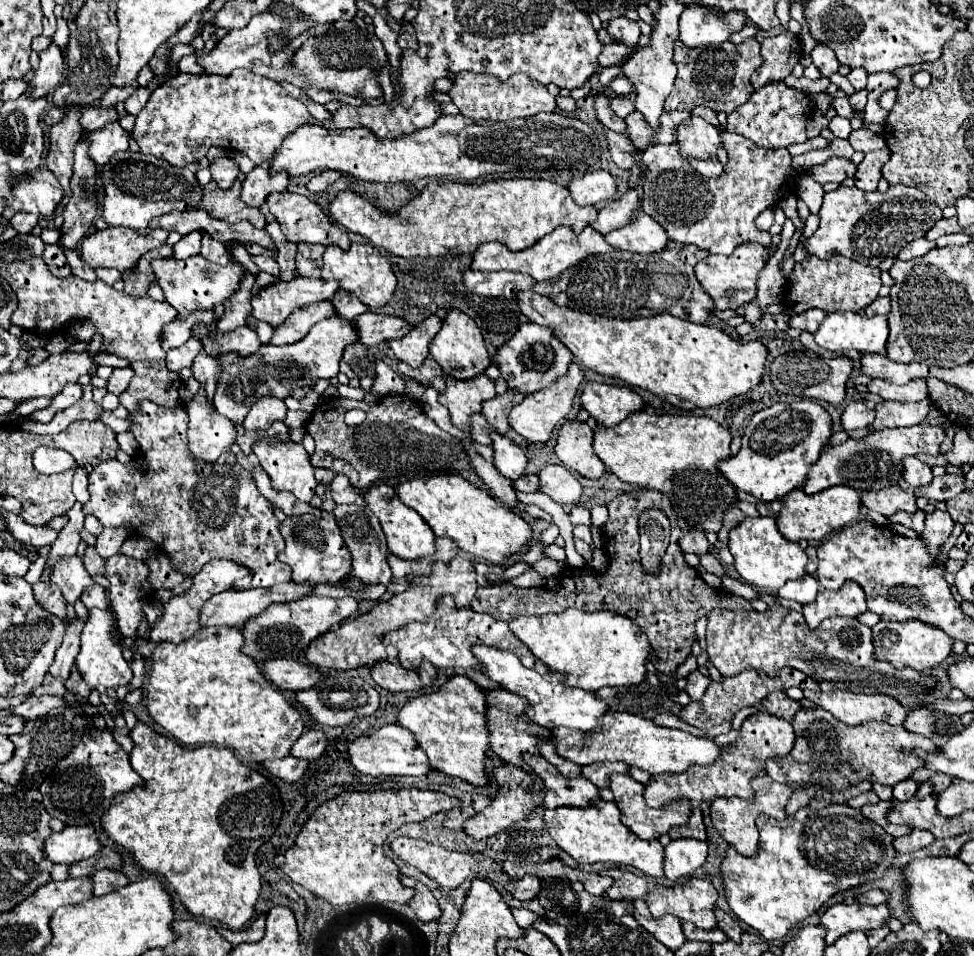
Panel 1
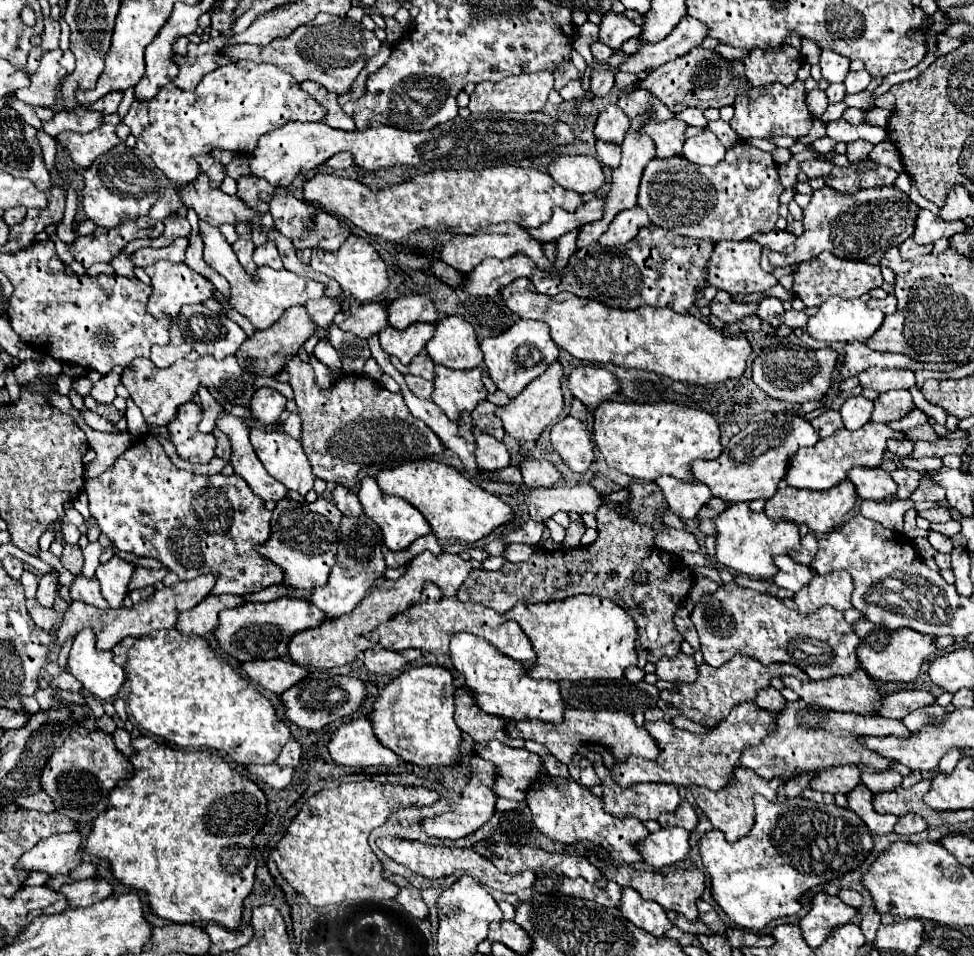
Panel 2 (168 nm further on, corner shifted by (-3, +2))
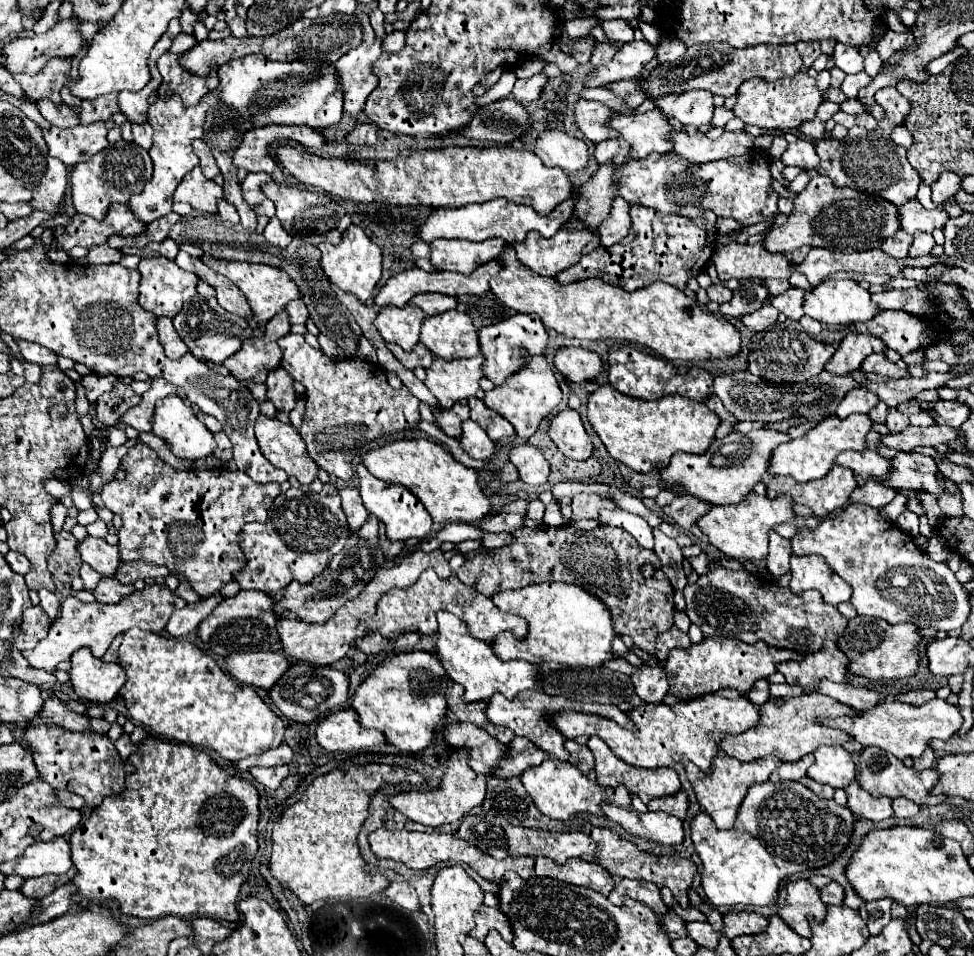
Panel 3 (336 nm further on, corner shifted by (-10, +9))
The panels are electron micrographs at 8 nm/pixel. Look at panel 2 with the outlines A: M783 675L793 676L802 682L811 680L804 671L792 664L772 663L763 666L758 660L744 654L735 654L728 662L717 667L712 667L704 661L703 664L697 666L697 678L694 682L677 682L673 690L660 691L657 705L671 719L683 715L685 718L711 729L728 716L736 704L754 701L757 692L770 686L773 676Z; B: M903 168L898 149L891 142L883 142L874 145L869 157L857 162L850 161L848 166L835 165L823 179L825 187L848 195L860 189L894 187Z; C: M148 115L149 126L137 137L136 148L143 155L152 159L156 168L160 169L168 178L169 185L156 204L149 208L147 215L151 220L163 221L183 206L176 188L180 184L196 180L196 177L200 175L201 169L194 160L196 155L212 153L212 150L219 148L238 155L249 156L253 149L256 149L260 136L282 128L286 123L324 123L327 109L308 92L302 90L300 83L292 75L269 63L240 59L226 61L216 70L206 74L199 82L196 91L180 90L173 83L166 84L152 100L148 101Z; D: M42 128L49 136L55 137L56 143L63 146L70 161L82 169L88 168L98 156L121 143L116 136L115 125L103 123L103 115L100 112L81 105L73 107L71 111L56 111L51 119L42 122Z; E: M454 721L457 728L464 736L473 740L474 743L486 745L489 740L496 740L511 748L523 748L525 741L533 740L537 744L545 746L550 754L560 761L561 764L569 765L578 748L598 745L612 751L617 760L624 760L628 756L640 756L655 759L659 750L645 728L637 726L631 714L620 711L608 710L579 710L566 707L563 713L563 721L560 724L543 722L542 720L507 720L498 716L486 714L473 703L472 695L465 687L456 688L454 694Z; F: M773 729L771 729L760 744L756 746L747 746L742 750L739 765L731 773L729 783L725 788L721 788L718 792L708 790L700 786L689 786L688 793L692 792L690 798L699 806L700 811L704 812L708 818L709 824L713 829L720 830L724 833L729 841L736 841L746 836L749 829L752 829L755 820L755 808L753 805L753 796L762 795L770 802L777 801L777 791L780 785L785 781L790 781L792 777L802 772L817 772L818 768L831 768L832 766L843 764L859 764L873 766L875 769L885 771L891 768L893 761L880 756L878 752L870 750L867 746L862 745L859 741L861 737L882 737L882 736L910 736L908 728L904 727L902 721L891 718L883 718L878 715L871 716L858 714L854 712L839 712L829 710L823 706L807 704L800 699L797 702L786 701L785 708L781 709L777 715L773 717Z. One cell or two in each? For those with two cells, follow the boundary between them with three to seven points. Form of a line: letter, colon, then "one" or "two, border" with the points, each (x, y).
A: one
B: two, border (869, 157), (879, 163), (892, 167), (898, 173)
C: one
D: two, border (103, 123), (85, 133), (64, 130), (54, 136)
E: two, border (508, 720), (504, 724), (504, 730), (512, 737), (519, 737), (525, 740)
F: two, border (739, 765), (748, 767), (766, 778), (776, 776), (783, 781)

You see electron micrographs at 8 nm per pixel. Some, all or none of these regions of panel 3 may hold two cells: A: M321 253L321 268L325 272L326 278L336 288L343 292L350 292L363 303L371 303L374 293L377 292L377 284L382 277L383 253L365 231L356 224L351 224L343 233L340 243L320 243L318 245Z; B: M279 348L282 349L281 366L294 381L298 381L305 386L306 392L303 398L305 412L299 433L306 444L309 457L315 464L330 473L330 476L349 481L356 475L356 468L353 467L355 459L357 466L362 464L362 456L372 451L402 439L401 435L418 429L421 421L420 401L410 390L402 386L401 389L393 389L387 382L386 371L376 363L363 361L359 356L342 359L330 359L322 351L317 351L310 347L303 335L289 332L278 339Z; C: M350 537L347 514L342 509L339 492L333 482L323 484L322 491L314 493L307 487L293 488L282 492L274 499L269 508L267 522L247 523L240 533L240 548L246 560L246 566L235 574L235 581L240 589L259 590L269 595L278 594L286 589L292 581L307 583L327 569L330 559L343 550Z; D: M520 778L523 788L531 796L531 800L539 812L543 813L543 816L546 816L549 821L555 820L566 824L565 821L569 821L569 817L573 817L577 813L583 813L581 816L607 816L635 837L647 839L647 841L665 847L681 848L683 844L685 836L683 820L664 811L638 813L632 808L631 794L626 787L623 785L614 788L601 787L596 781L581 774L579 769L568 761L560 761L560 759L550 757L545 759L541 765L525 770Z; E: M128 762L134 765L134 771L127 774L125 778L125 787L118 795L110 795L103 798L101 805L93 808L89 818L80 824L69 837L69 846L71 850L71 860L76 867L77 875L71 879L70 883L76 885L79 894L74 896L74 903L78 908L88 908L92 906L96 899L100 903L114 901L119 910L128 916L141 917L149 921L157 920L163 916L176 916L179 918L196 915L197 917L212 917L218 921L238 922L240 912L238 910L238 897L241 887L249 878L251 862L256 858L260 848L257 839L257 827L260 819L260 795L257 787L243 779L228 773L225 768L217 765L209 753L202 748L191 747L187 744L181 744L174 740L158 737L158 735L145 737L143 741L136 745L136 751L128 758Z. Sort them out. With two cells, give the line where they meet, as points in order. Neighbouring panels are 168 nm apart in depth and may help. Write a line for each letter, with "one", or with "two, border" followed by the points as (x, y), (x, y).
A: one
B: one
C: one
D: two, border (632, 808), (626, 809), (617, 804), (604, 803), (601, 809), (606, 815)
E: one

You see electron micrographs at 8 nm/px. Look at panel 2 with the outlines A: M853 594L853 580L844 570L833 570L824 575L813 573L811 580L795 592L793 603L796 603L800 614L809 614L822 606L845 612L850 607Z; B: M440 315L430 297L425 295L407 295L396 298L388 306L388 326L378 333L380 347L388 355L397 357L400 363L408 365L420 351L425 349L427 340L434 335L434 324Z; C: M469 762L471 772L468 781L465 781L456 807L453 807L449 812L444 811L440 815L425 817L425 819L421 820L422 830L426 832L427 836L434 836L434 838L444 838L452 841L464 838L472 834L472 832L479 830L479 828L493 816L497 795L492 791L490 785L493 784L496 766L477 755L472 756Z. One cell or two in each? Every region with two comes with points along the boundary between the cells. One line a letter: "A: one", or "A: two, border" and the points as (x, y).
A: one
B: two, border (389, 325), (399, 329), (406, 327), (413, 321), (422, 321), (432, 325)
C: one

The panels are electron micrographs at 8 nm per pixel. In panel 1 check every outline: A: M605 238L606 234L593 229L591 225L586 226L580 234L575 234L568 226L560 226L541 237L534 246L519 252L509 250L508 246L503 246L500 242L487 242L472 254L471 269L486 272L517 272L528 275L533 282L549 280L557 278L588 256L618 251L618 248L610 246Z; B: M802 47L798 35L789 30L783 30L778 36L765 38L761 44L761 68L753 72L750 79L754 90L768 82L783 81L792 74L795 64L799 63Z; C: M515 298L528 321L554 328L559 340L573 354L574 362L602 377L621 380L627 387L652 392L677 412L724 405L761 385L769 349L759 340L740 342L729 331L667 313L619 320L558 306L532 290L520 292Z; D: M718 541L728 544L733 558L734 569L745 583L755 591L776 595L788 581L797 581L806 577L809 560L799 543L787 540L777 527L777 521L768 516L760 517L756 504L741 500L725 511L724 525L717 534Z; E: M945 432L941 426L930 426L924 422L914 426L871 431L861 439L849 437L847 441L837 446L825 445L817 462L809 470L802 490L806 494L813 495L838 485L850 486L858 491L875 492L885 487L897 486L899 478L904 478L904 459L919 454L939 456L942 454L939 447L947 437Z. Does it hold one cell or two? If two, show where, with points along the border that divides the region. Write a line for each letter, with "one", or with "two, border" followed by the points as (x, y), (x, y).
A: one
B: one
C: one
D: two, border (760, 517), (743, 519), (729, 532), (728, 543)
E: one

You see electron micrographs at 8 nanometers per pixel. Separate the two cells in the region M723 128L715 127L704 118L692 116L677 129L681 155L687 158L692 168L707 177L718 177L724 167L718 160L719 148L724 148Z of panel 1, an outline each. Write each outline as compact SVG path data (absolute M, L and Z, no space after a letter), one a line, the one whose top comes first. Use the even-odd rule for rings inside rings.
M692 116L677 129L678 146L684 158L716 158L719 148L724 148L723 128L715 127L704 118Z
M689 157L688 161L697 173L707 177L718 177L724 169L717 157L713 159Z

